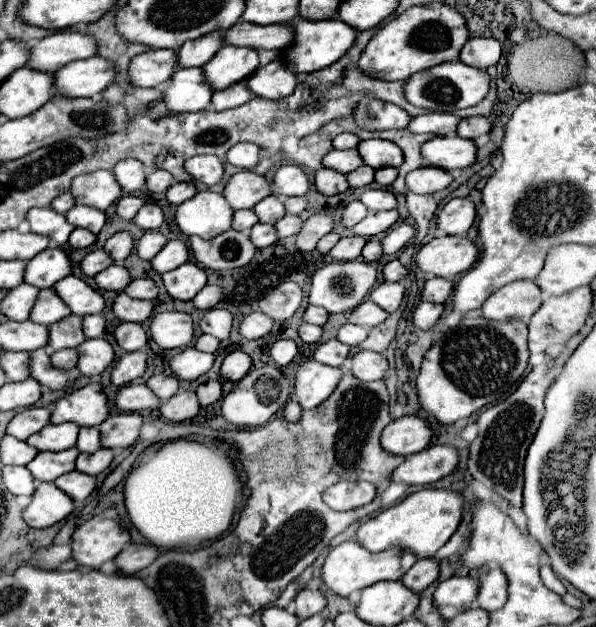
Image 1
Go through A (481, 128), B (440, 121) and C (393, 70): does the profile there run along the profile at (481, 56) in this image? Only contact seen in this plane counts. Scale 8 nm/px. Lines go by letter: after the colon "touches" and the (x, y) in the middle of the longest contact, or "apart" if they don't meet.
A: apart
B: apart
C: touches (462, 47)

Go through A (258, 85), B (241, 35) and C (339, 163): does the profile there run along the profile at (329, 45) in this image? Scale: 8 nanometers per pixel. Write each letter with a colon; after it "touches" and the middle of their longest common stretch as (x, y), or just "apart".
A: touches (289, 66)
B: touches (294, 35)
C: apart

